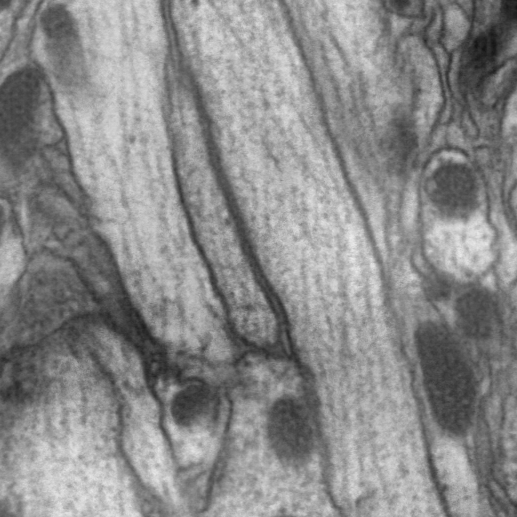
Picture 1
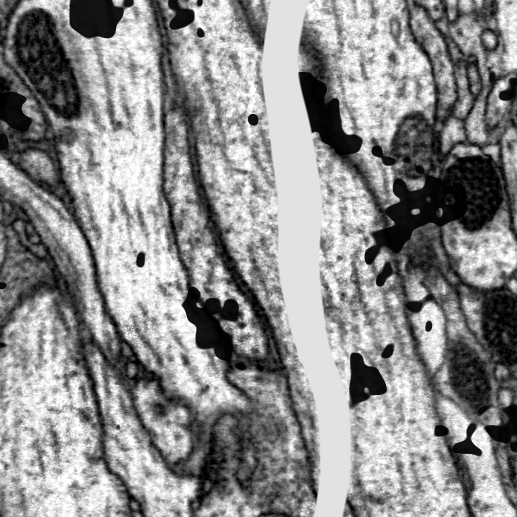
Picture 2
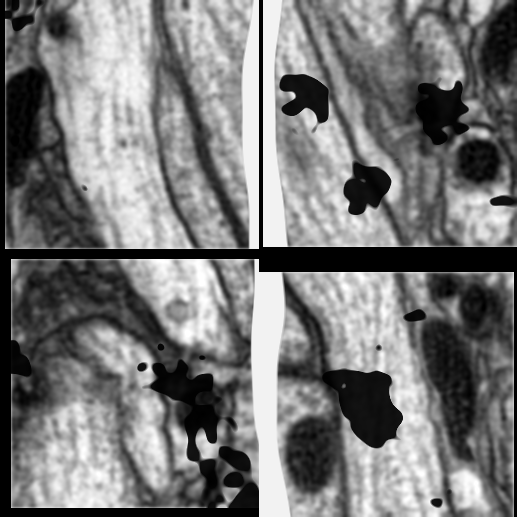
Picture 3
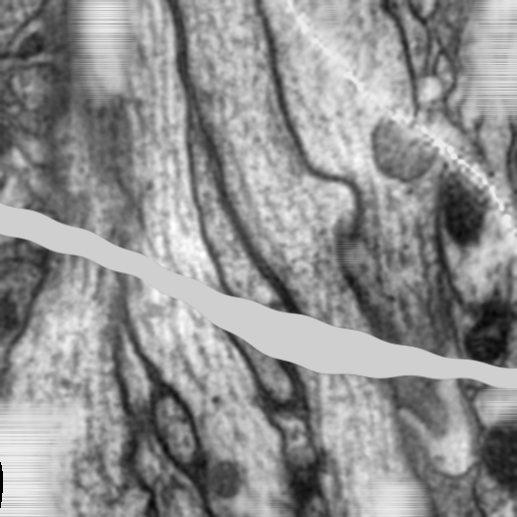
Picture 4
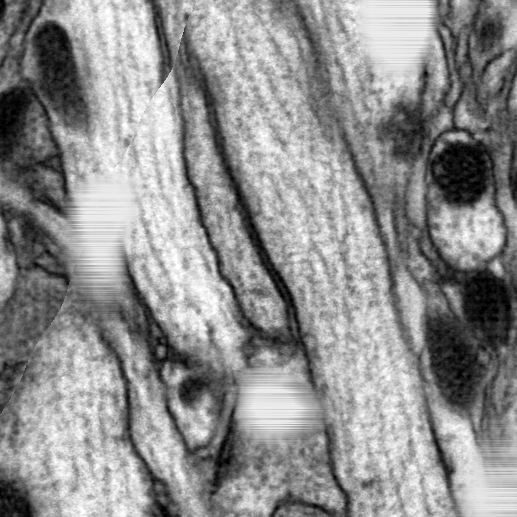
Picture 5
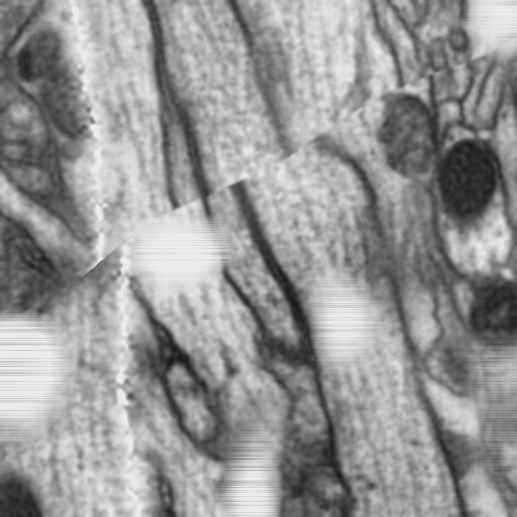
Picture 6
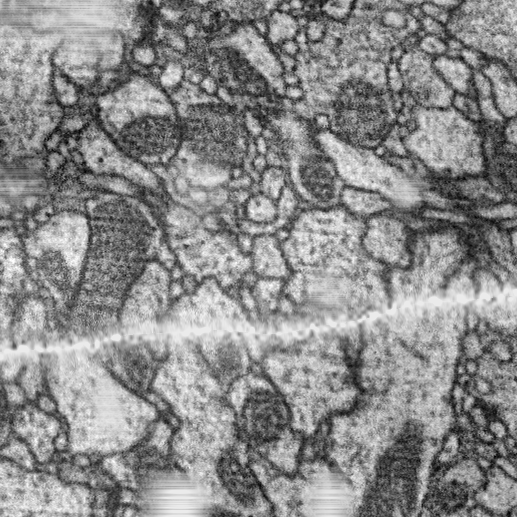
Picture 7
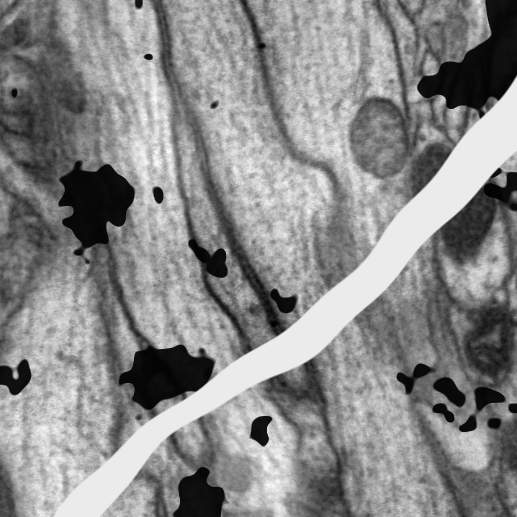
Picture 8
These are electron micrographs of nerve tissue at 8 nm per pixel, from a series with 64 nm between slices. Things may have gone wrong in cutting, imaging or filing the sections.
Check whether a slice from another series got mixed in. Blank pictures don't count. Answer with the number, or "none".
7

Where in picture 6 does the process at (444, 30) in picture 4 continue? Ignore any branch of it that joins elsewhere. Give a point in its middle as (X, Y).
(437, 58)

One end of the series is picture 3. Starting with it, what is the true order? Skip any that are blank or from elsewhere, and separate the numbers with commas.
3, 1, 5, 2, 6, 8, 4

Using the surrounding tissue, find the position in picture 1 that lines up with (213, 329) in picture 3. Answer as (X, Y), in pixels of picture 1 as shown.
(200, 327)

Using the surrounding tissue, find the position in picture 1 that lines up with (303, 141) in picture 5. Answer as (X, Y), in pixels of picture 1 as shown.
(296, 158)

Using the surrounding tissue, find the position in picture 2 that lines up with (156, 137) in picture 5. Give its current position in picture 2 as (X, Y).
(135, 154)

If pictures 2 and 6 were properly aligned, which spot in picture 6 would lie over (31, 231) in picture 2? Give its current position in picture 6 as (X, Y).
(32, 247)

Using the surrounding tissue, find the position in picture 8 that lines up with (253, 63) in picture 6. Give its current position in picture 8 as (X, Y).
(262, 58)

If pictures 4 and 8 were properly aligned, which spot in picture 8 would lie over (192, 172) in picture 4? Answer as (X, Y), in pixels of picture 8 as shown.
(179, 164)

